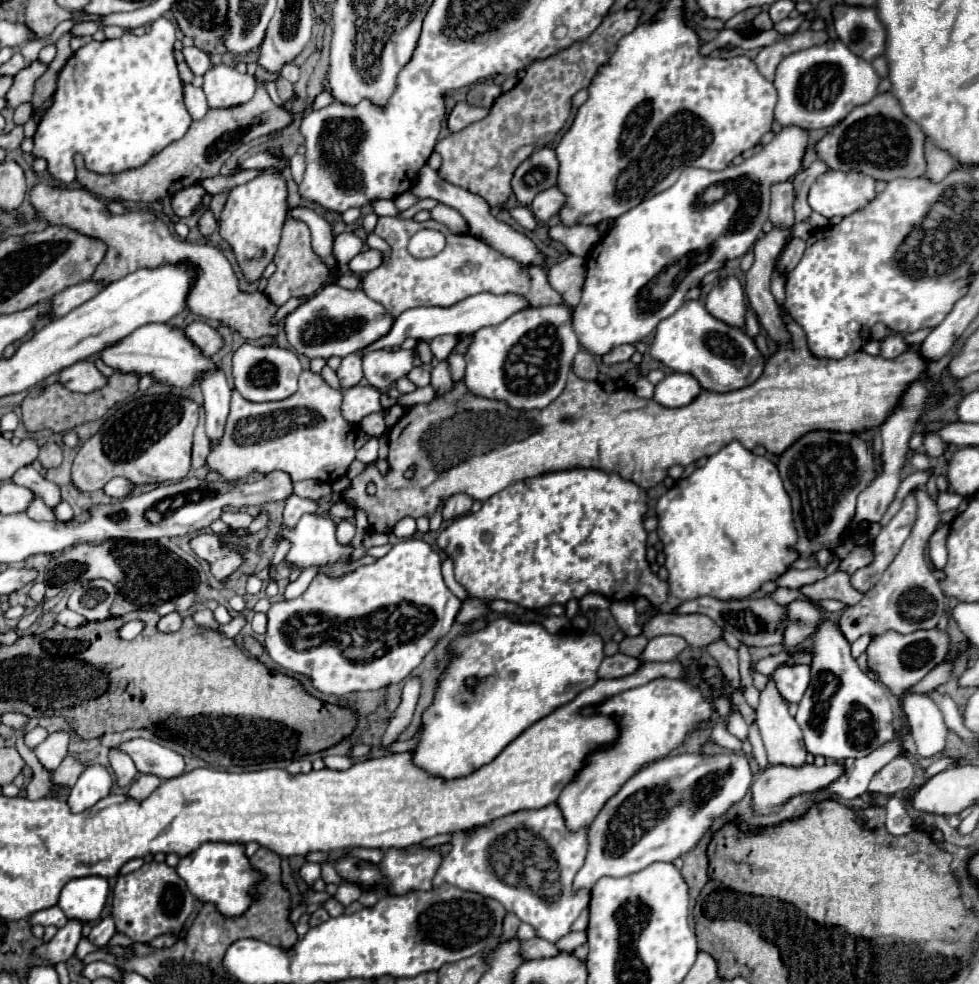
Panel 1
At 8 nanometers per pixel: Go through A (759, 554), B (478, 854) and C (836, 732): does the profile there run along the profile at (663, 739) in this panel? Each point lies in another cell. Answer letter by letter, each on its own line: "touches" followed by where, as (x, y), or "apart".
A: apart
B: touches (564, 821)
C: apart

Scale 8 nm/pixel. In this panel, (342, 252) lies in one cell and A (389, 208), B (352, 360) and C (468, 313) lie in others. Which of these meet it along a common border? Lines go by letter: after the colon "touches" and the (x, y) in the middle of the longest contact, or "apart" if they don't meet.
A: apart
B: apart
C: apart

